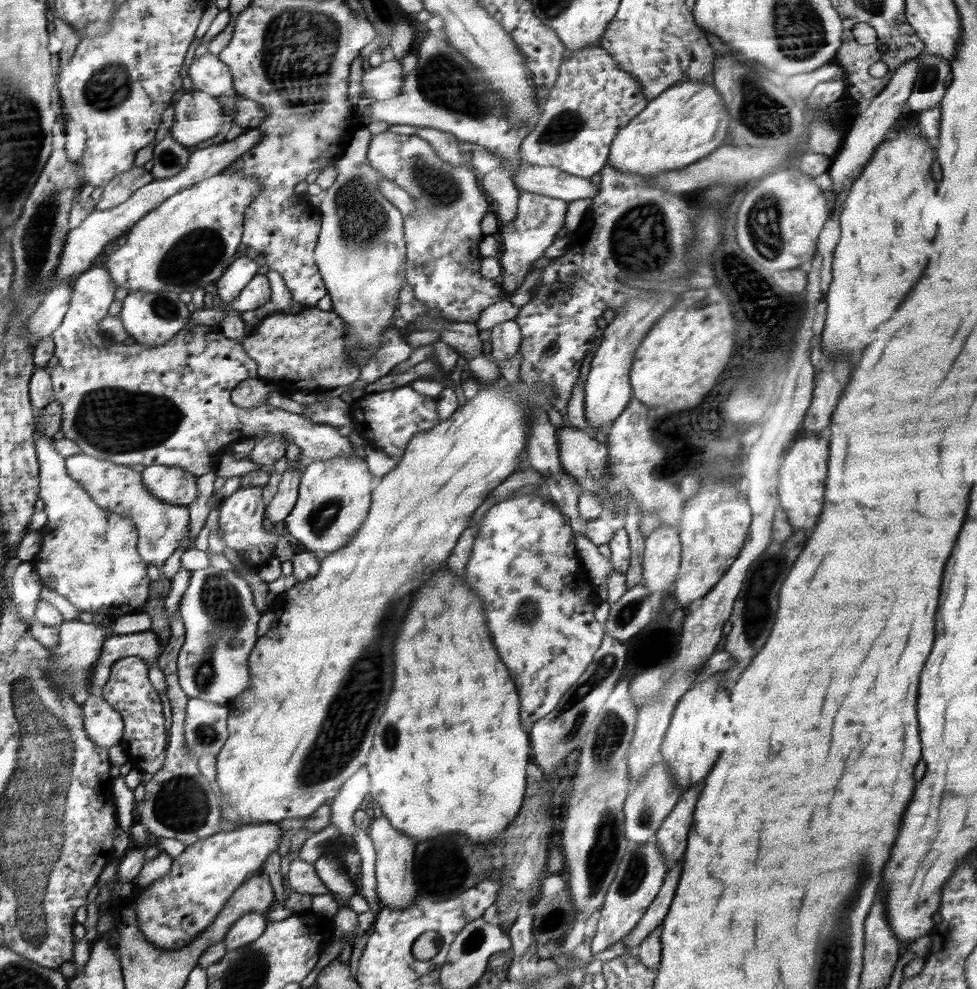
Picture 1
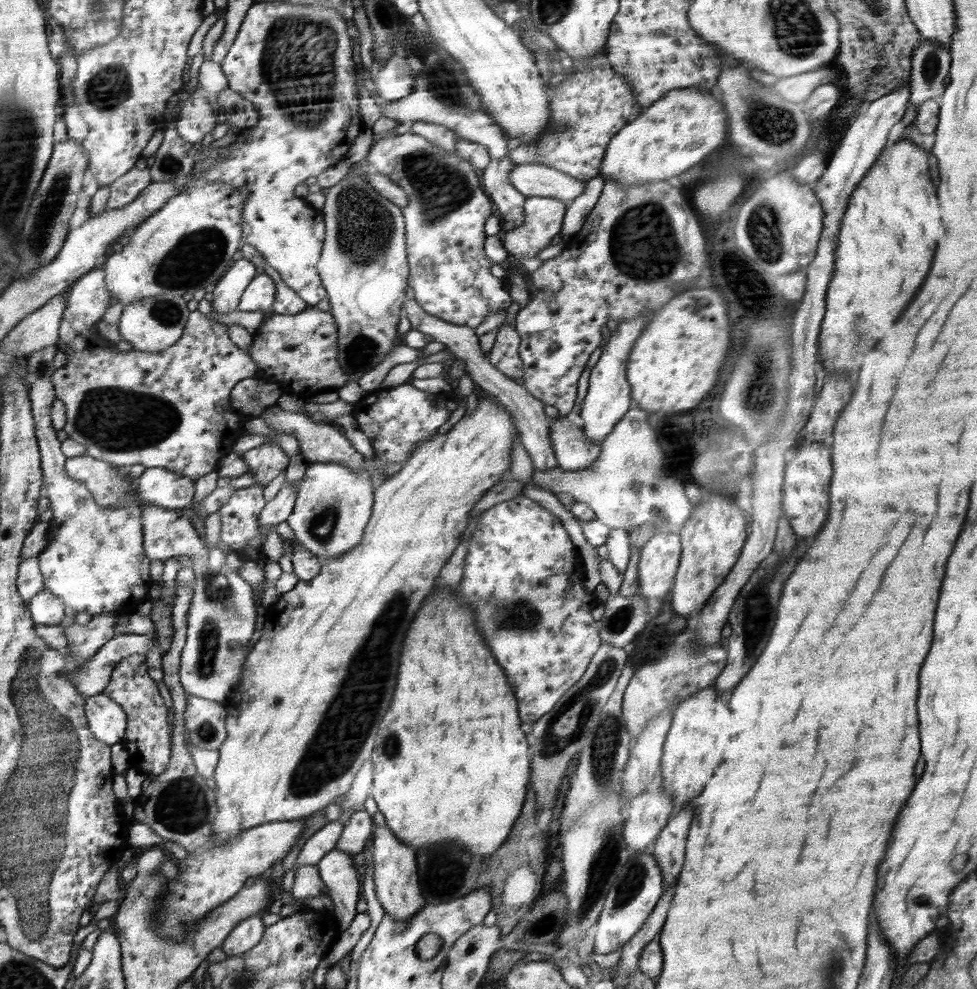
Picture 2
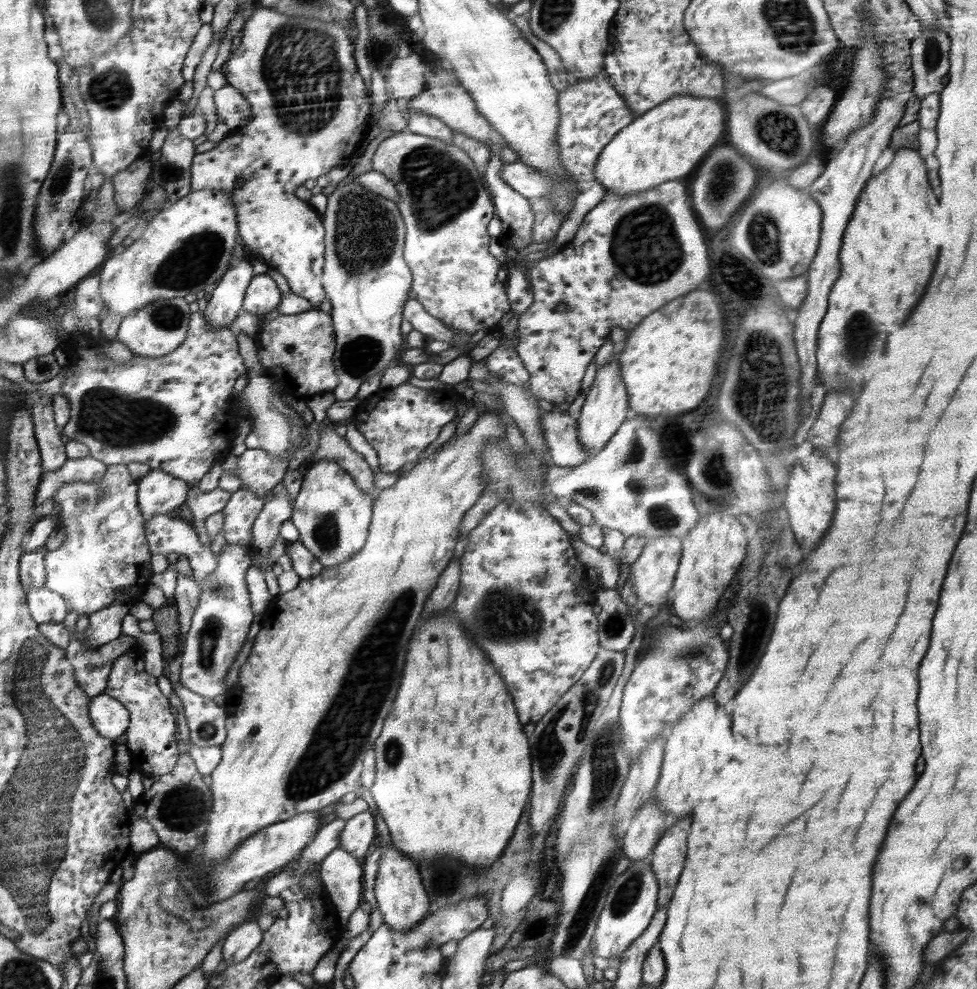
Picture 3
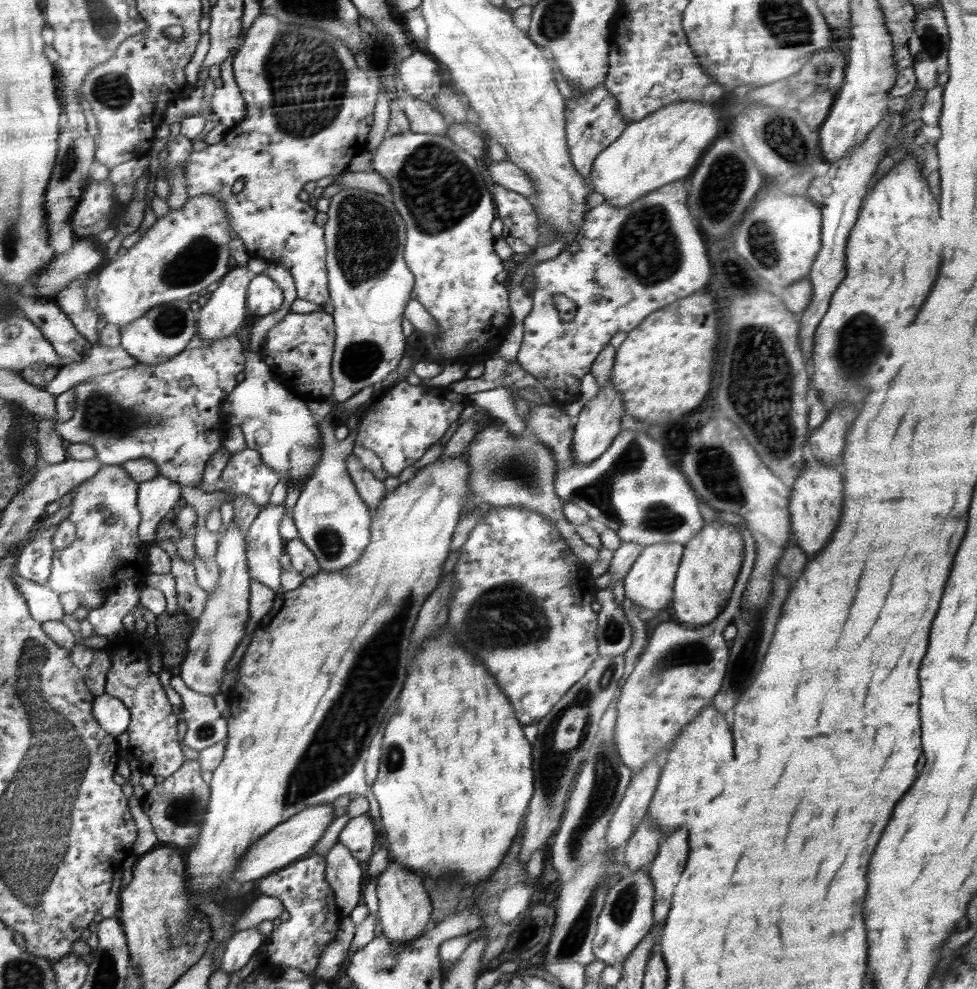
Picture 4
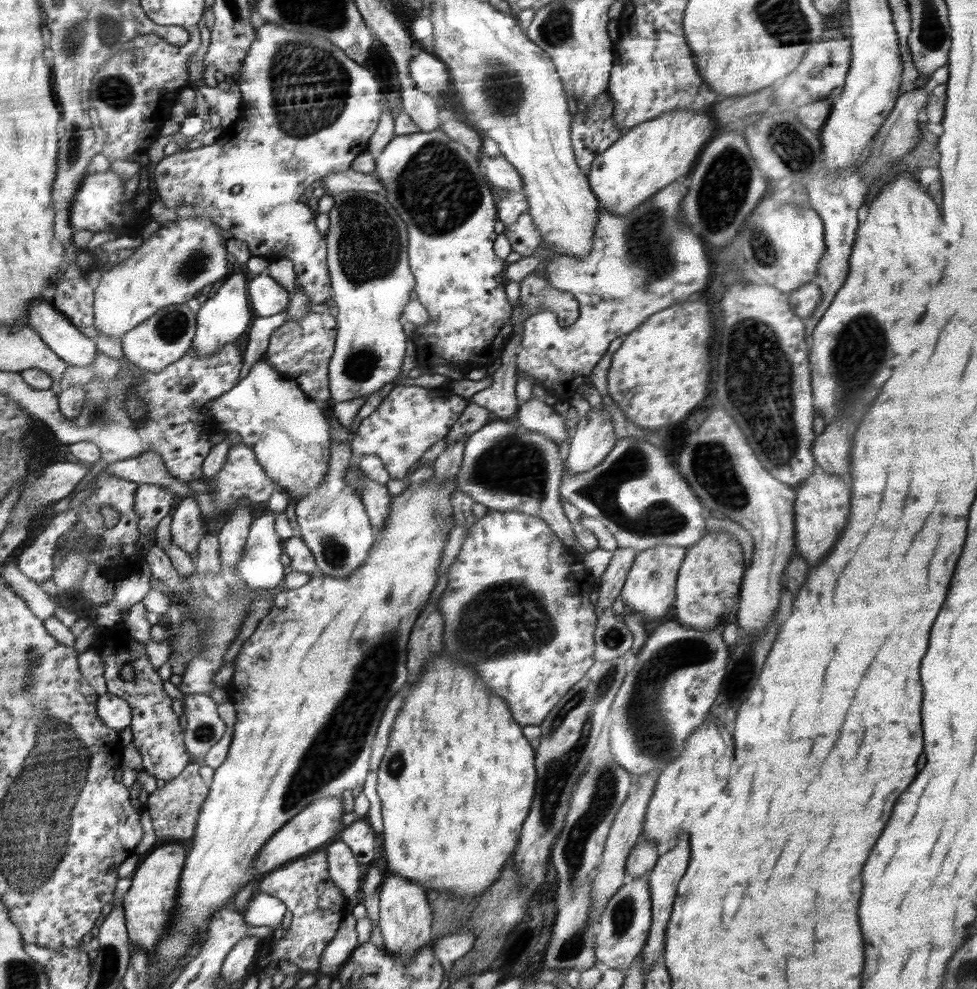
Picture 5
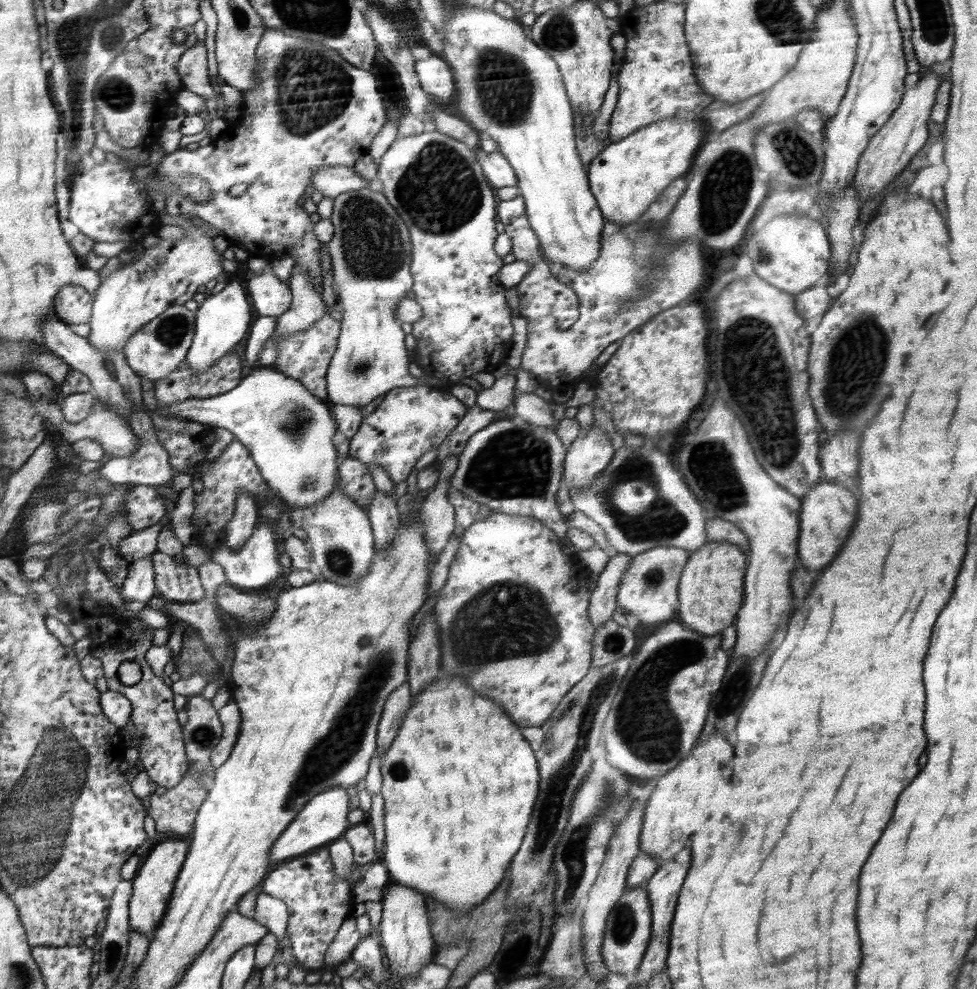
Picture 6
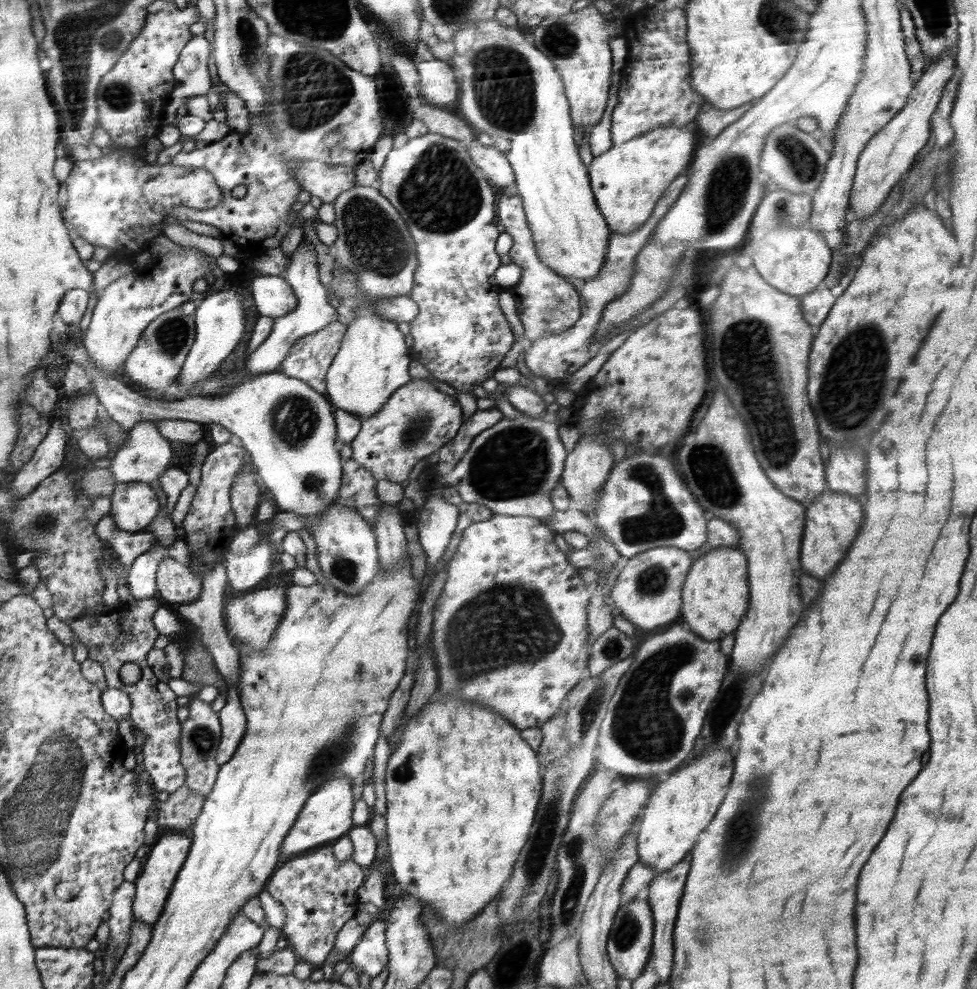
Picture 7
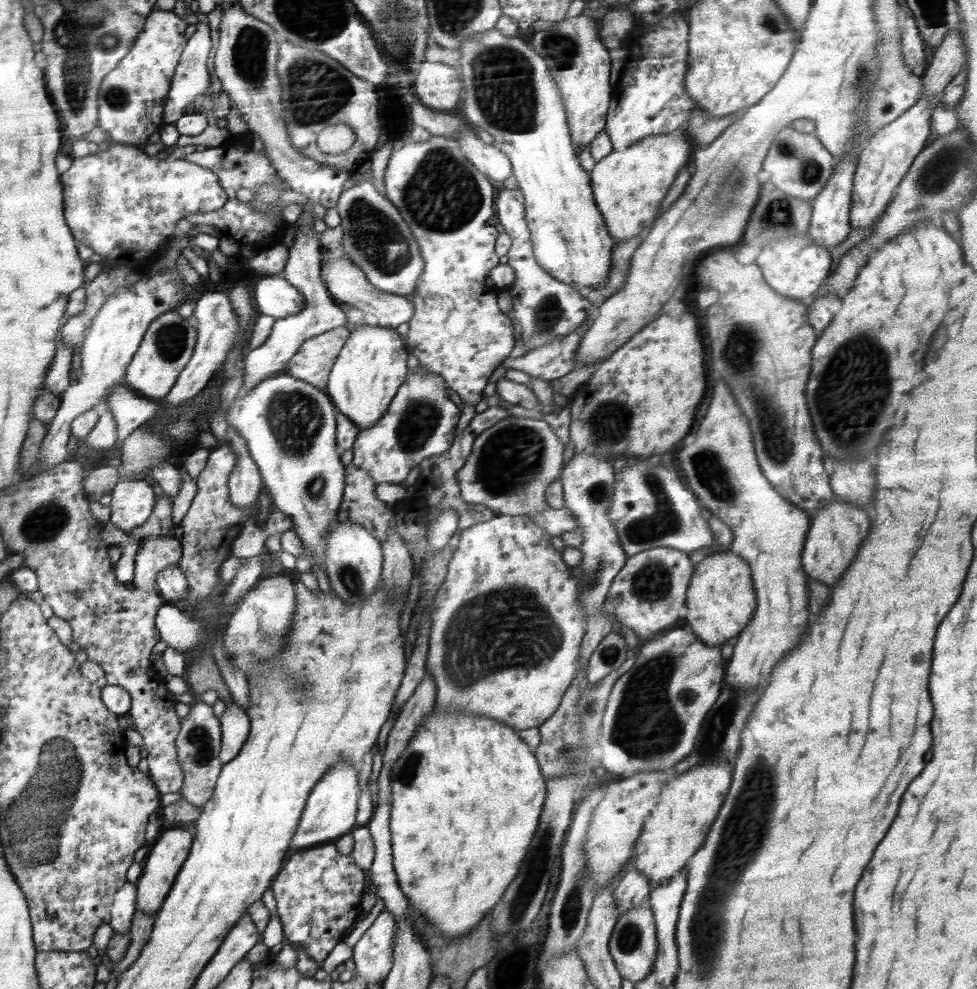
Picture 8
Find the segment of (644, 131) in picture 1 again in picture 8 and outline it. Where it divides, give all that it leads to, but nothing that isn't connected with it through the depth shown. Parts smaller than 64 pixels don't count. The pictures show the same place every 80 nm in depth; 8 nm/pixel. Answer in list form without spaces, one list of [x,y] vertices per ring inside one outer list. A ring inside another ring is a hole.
[[[677,130],[643,138],[626,150],[613,150],[594,165],[591,173],[597,206],[614,238],[628,240],[647,233],[656,224],[662,201],[668,196],[676,174],[688,162],[690,152],[688,136]]]

